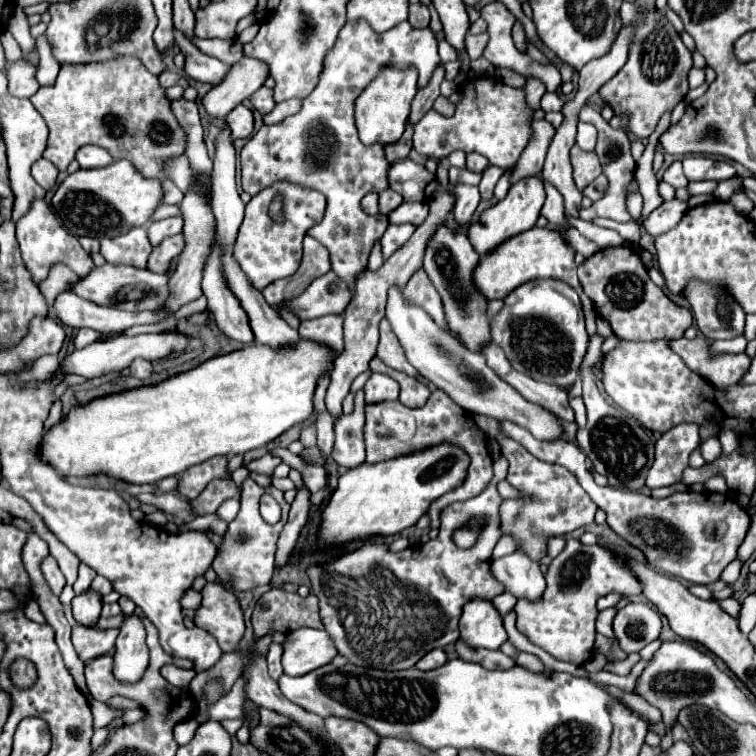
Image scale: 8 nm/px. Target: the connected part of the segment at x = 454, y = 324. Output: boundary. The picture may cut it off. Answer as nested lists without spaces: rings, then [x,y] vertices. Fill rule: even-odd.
[[[440,225],[434,231],[432,239],[428,241],[428,251],[424,253],[424,271],[444,301],[448,325],[456,333],[460,333],[470,351],[478,351],[484,343],[490,341],[490,319],[486,317],[486,299],[476,291],[472,283],[472,269],[476,267],[478,259],[480,255],[474,251],[468,237],[446,225]]]

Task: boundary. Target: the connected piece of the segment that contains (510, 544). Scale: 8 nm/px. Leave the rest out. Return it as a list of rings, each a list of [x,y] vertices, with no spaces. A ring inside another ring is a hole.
[[[504,537],[504,539],[500,539],[500,541],[498,541],[498,545],[494,547],[492,559],[504,557],[504,555],[508,555],[508,553],[514,553],[514,547],[516,547],[516,543],[514,543],[514,539],[512,539],[512,537]]]

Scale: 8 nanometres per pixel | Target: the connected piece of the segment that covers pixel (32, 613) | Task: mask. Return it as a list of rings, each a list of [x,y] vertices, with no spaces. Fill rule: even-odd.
[[[34,599],[29,600],[26,604],[24,608],[24,615],[26,618],[34,622],[45,623],[45,617],[41,612],[38,603]]]

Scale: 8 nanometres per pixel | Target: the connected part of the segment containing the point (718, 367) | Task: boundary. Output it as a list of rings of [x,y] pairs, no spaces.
[[[698,335],[696,339],[676,339],[670,343],[672,349],[684,359],[684,363],[706,377],[716,387],[728,387],[734,383],[740,383],[740,379],[750,369],[750,357],[746,353],[710,353],[710,343],[704,335]]]

